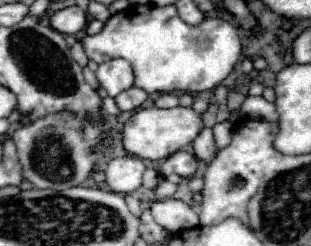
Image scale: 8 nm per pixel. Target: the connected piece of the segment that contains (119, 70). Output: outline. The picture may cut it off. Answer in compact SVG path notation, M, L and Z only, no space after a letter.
M109 60L99 64L99 70L95 72L101 86L107 90L109 96L117 96L119 92L133 86L133 70L127 60Z

